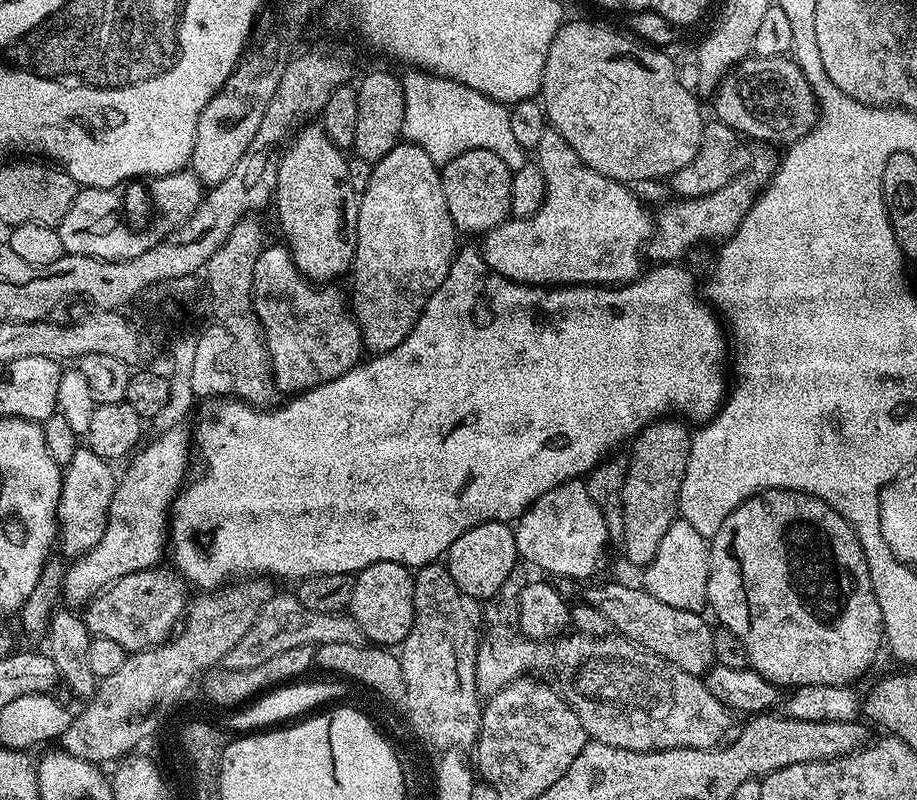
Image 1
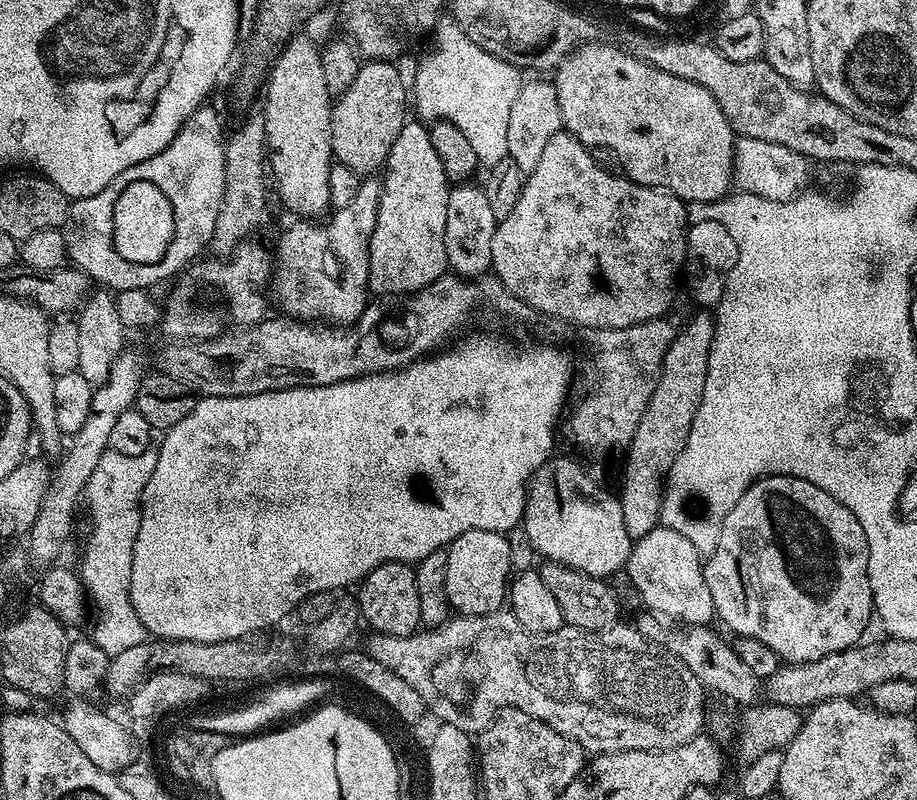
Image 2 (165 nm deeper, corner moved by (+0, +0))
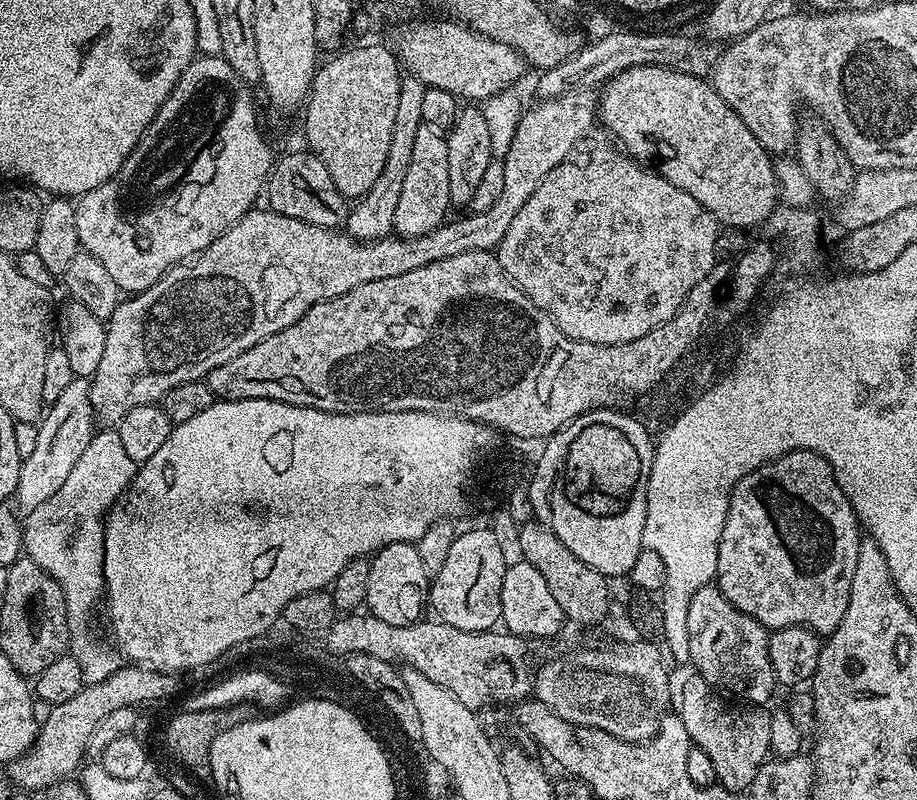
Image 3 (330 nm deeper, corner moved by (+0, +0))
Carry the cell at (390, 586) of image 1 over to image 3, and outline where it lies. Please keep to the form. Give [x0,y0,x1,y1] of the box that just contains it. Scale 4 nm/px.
[366,542,430,626]

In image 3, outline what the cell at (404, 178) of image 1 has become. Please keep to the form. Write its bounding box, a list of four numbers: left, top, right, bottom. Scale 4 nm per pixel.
[393,124,452,236]

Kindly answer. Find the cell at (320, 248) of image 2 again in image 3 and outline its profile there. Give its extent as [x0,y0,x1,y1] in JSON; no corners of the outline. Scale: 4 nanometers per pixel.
[346,75,425,240]

